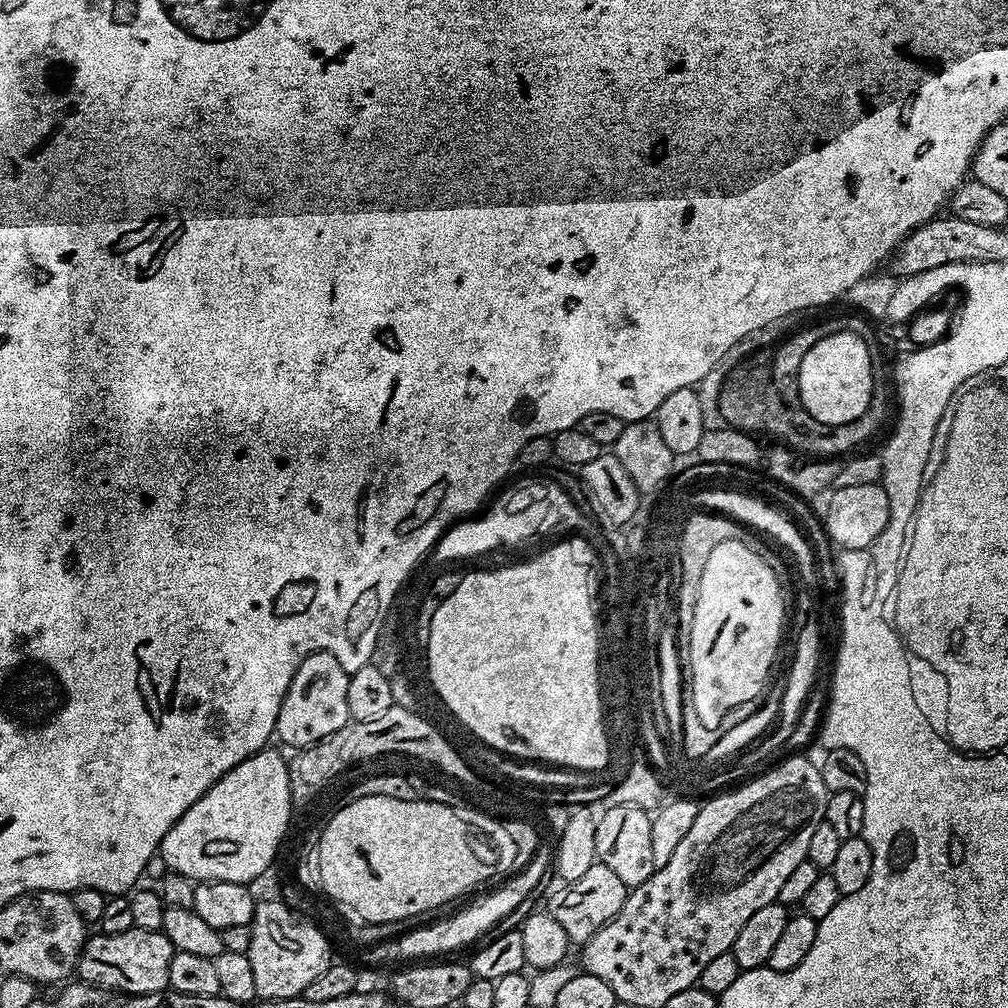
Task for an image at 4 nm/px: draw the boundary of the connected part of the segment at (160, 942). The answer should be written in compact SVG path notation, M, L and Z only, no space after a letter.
M133 927L122 934L89 935L82 951L80 951L80 961L76 963L76 972L79 979L85 984L101 990L109 988L112 992L127 994L130 996L145 996L162 992L168 988L170 982L170 958L177 951L175 946L166 938L166 934L159 930L146 930L145 928Z

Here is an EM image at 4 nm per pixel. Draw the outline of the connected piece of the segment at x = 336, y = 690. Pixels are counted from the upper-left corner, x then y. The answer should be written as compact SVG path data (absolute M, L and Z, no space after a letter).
M315 652L306 657L302 666L298 666L298 670L286 690L286 698L278 710L275 731L278 740L280 736L281 742L289 744L292 750L308 749L326 738L327 735L334 734L335 731L346 727L349 724L348 711L346 710L346 686L349 675L349 672L338 662L338 658L334 658L334 654Z

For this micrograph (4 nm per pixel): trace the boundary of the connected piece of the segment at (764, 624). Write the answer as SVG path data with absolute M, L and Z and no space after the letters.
M726 540L711 551L698 586L691 633L686 638L690 670L694 670L694 711L702 726L719 729L728 712L750 703L760 691L759 696L765 691L776 651L780 648L780 631L784 628L784 596L780 591L782 585L774 576L774 570L770 570L748 544L741 540Z

